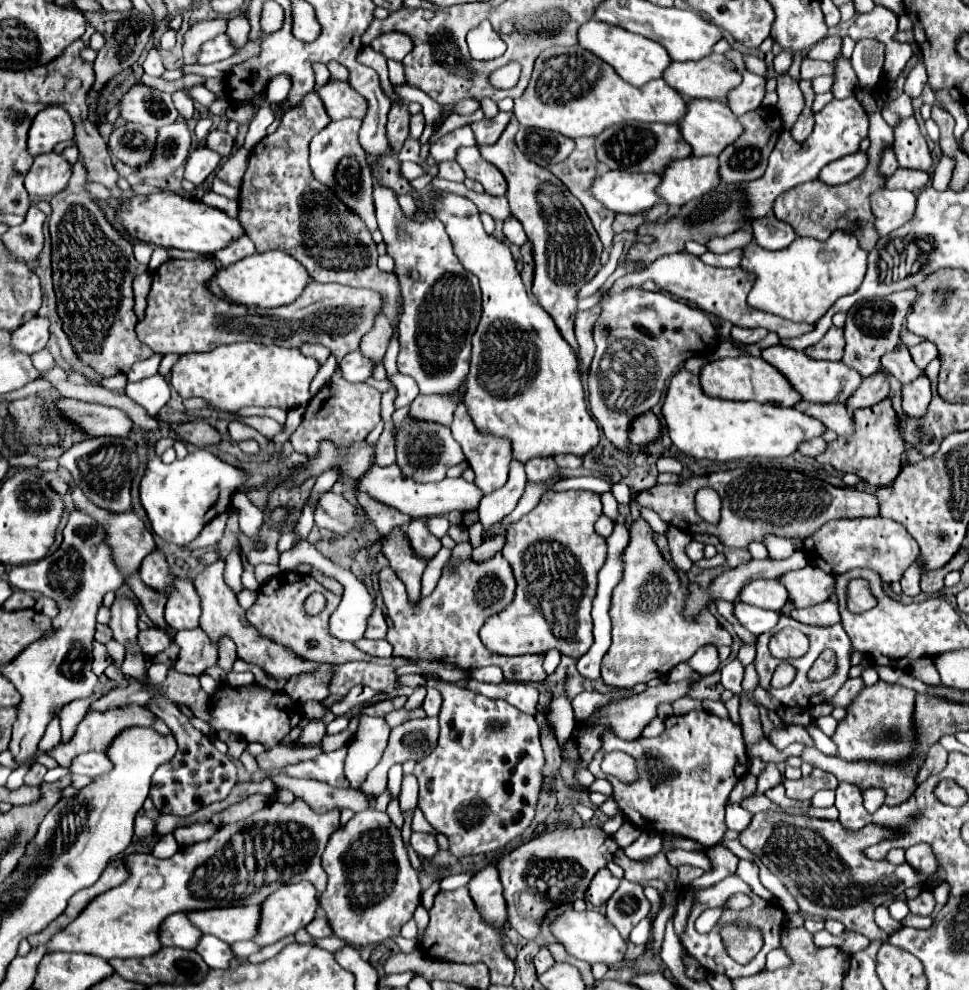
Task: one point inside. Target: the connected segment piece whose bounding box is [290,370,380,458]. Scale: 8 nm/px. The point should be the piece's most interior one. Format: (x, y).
(344, 412)

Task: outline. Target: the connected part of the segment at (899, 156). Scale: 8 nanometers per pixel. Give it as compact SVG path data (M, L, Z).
M914 118L902 120L902 124L894 130L894 148L896 148L896 160L900 168L916 168L928 172L932 166L932 156L926 146L924 136L920 136L918 124Z

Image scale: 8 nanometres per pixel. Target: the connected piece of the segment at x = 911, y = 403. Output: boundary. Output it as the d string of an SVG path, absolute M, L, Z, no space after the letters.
M920 376L914 382L902 384L902 408L912 416L922 416L930 402L930 380Z

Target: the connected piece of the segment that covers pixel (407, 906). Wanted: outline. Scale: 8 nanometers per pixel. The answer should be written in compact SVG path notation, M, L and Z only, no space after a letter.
M374 808L358 812L346 826L336 830L328 840L328 848L324 850L322 868L328 874L328 886L320 896L320 906L326 912L332 932L348 944L382 944L384 940L396 936L412 918L412 912L420 902L418 872L408 860L400 830L390 822L386 812L378 812Z

